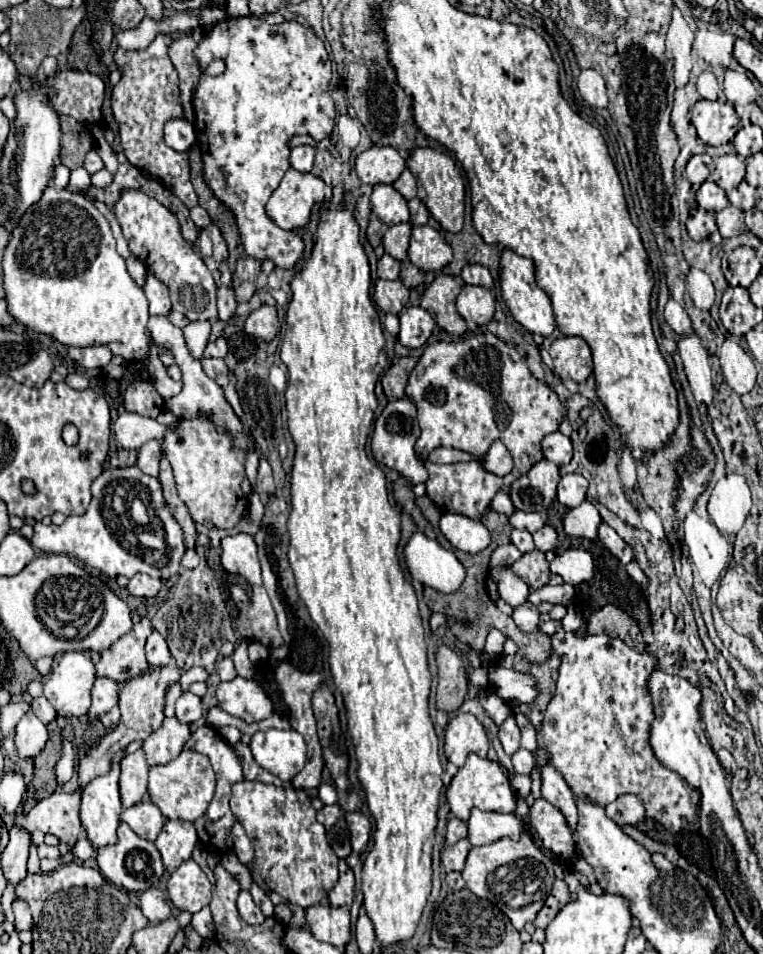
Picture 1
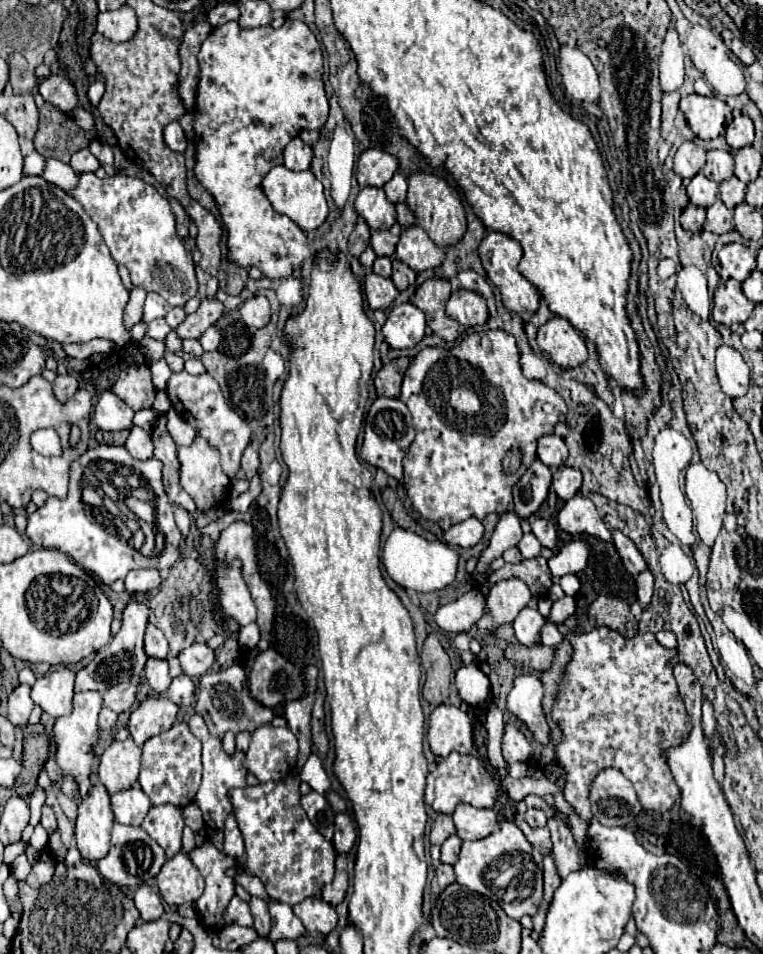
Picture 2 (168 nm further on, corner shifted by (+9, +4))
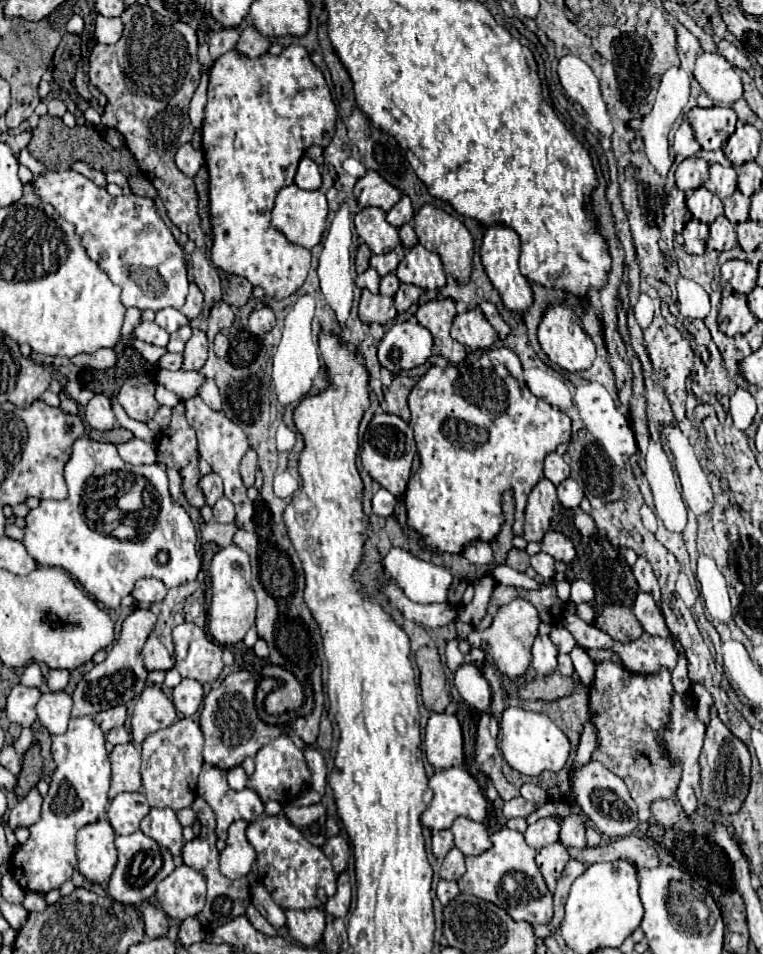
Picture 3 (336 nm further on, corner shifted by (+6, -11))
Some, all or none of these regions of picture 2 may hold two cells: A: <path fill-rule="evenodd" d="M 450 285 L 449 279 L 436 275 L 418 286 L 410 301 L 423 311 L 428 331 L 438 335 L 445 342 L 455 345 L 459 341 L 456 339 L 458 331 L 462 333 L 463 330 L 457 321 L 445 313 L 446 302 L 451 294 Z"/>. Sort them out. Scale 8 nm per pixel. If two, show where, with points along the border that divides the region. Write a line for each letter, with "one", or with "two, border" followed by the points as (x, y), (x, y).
A: one

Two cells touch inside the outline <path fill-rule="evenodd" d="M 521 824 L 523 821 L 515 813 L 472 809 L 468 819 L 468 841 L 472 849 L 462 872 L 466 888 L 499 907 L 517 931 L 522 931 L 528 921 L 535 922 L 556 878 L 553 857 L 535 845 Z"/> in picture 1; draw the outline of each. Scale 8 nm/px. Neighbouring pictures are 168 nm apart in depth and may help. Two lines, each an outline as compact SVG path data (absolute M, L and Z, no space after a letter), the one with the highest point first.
M474 808L468 819L468 841L471 846L488 845L503 837L518 840L526 831L523 821L515 813L497 813Z
M524 831L518 840L503 837L488 845L472 846L462 876L471 893L491 901L507 915L517 931L522 931L528 921L535 922L553 888L556 878L553 861L553 857L543 853Z

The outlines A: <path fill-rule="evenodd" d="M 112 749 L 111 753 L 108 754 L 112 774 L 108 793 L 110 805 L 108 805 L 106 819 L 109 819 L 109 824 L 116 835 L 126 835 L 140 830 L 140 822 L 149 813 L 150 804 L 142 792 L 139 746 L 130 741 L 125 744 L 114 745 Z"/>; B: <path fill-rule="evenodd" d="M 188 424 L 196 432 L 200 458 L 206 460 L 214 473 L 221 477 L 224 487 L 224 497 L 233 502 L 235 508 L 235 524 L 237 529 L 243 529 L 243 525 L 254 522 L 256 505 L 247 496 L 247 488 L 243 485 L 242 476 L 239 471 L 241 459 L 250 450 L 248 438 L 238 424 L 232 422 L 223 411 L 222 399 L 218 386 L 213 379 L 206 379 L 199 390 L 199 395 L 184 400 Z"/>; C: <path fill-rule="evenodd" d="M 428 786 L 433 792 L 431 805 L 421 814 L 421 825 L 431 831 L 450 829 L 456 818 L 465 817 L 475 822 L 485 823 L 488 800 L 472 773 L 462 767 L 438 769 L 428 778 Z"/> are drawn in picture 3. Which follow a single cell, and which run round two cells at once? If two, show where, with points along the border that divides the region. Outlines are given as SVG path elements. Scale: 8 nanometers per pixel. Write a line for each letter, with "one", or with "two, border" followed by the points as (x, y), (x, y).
A: two, border (141, 791), (123, 791), (110, 799)
B: two, border (198, 396), (210, 407), (222, 411)
C: one

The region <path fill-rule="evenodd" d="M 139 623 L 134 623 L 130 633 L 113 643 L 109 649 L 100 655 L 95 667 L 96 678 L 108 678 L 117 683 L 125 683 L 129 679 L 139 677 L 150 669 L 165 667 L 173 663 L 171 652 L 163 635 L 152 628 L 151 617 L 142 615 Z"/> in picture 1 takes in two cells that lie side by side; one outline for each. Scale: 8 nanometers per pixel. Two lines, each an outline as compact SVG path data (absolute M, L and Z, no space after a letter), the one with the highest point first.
M146 614L140 620L133 624L130 633L118 639L100 655L98 663L94 665L96 678L108 678L122 684L151 669L145 646L153 630L152 620Z
M152 630L151 636L146 642L145 651L151 669L165 667L165 665L173 663L168 643L159 631Z

